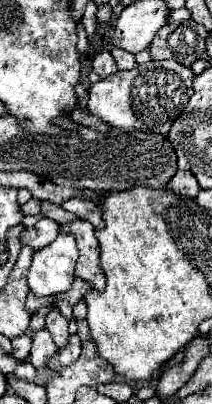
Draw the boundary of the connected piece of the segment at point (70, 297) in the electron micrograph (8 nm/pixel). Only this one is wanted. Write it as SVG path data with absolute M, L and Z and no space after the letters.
M75 278L75 282L73 282L71 290L69 290L65 296L67 296L67 302L69 302L71 306L75 306L77 302L81 302L81 300L87 296L87 292L91 292L91 284L89 284L89 282L85 282L85 280Z

